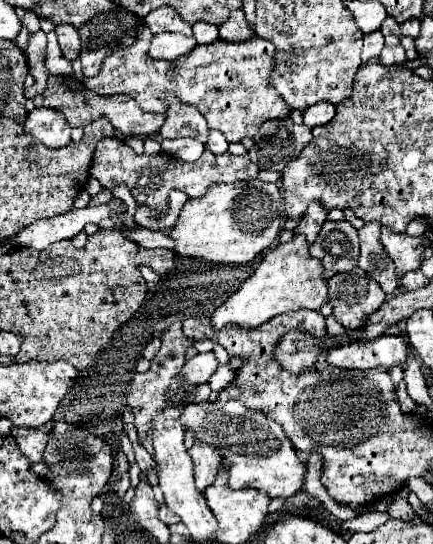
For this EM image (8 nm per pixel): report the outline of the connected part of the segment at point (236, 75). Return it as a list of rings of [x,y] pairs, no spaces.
[[[262,37],[242,43],[216,39],[208,45],[196,45],[194,51],[172,63],[150,59],[146,51],[148,47],[144,45],[142,51],[120,49],[106,55],[100,73],[88,79],[88,89],[98,95],[130,95],[138,101],[142,111],[164,117],[170,103],[158,101],[160,91],[172,93],[180,103],[194,105],[206,117],[208,127],[224,133],[228,143],[240,143],[244,137],[254,137],[262,123],[270,119],[284,119],[290,113],[290,107],[286,107],[282,97],[268,83],[268,75],[274,65],[274,45]]]

